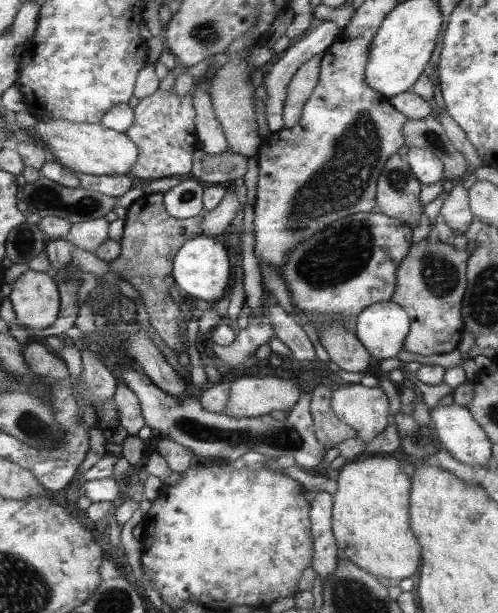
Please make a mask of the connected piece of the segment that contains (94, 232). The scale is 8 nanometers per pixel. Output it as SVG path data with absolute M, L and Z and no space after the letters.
M102 217L71 224L66 239L74 246L96 254L96 247L112 236L108 220Z

